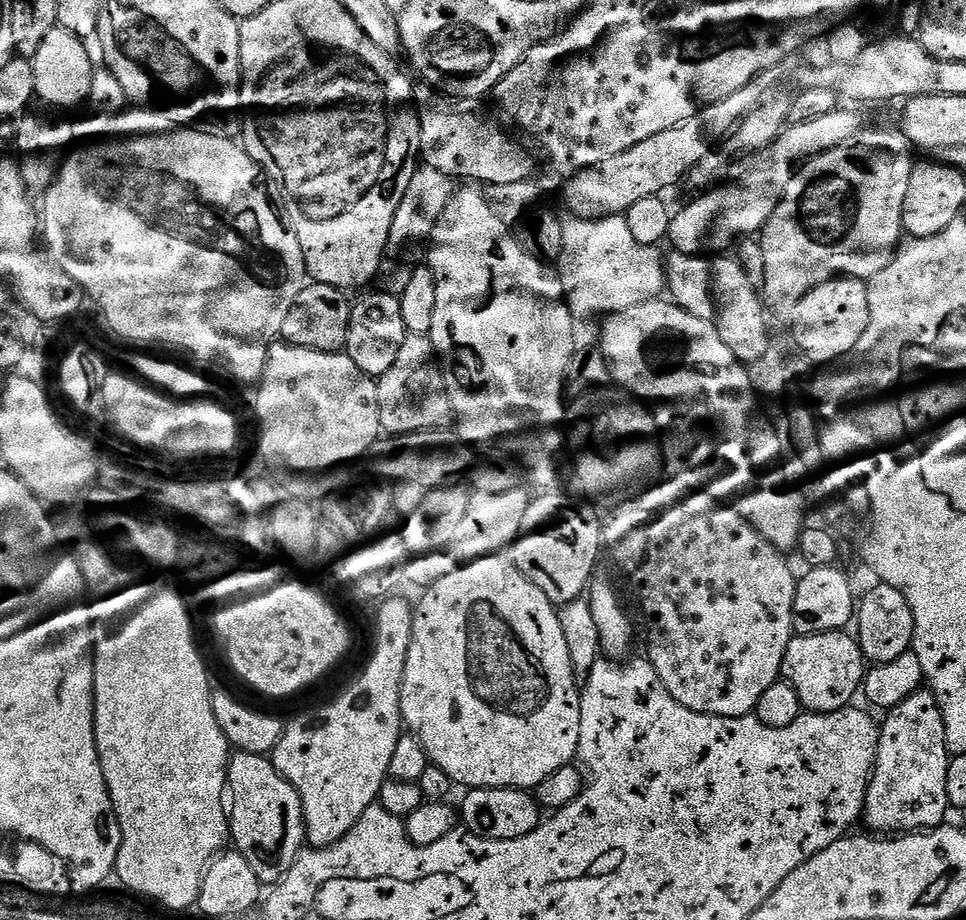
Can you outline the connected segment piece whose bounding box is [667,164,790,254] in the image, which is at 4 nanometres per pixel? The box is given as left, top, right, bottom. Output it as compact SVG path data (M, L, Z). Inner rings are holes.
M776 164L773 168L756 168L733 184L713 187L697 195L692 198L696 200L690 201L680 213L676 212L671 217L667 234L667 239L672 240L671 247L689 254L708 254L713 250L724 250L727 244L735 245L741 238L759 233L783 198L789 179L787 166Z

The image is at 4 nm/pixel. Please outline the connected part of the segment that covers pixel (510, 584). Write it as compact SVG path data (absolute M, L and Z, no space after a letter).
M499 555L487 556L485 559L475 560L470 564L460 567L452 574L447 574L446 577L440 578L438 582L434 582L429 588L423 589L421 598L417 604L414 604L412 614L412 637L410 638L410 650L406 654L406 666L402 674L402 682L400 683L400 719L403 727L407 729L411 735L416 736L418 742L424 748L428 755L429 761L437 768L442 770L450 779L453 785L459 786L461 789L471 790L473 788L519 788L521 790L534 790L542 782L546 782L546 778L550 778L550 774L554 774L554 770L562 770L569 767L577 759L576 751L578 750L578 742L582 734L582 710L580 709L580 693L581 685L576 684L578 673L576 666L571 664L569 647L566 646L565 635L562 634L562 625L559 622L559 611L557 605L548 601L546 594L542 594L542 590L538 590L538 586L534 586L527 578L518 571L507 559L502 559Z

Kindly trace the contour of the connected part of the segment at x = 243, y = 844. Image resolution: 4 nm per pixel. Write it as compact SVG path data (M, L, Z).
M236 752L228 761L226 792L230 797L230 840L235 851L240 852L242 858L246 858L246 862L250 862L261 885L275 885L292 869L306 844L304 807L298 790L294 790L291 782L273 766L268 756Z

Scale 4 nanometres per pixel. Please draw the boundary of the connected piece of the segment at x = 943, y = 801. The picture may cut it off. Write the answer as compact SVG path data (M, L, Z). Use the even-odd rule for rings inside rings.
M931 691L915 692L906 702L891 709L880 724L880 741L876 751L876 766L868 782L863 823L868 823L867 831L872 834L911 834L939 828L945 823L944 815L950 812L946 794L946 774L950 753L946 742L946 726L940 707Z

